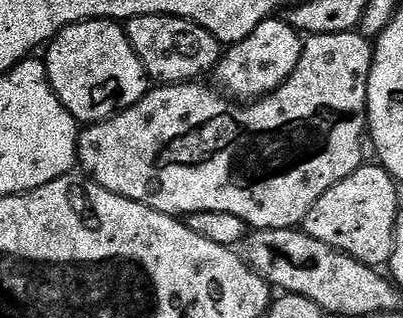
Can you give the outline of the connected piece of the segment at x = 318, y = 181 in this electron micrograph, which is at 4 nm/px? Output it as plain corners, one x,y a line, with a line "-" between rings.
360,31
336,33
335,35
312,35
304,42
301,58
295,71
274,93
252,103
238,103
222,95
212,84
182,83
180,85
161,85
146,92
139,103
127,107
123,112
109,117
105,121
94,121
80,130
77,139
78,166
97,185
115,195
123,195
135,203
143,203
160,213
170,213
172,217
184,218
190,213
218,213
227,211
227,215
239,215
250,230
258,229
295,229
304,222
307,211
315,207
323,191
331,191
335,183
347,179
361,164
367,149
367,114
369,112
369,76
373,66
374,42

